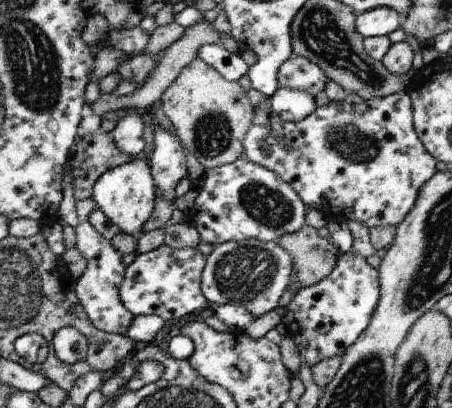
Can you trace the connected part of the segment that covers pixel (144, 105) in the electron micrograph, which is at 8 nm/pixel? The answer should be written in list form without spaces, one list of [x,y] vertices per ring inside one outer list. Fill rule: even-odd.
[[[200,20],[194,25],[185,28],[180,39],[177,39],[173,44],[170,44],[164,51],[159,53],[159,60],[155,63],[154,69],[148,74],[144,83],[139,88],[136,88],[129,95],[118,96],[114,92],[102,94],[101,97],[91,106],[94,114],[104,115],[110,111],[120,111],[120,109],[140,109],[148,110],[159,105],[160,99],[164,90],[178,77],[178,74],[183,70],[185,65],[194,61],[197,57],[199,47],[204,44],[221,44],[220,34],[206,20]]]

